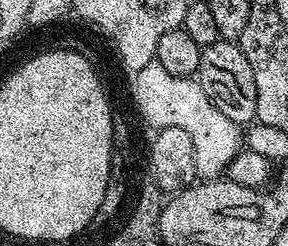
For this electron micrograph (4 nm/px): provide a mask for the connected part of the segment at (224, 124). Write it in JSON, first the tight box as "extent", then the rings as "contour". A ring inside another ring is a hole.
{"extent":[136,64,242,179],"contour":[[[162,64],[150,65],[140,74],[136,84],[136,96],[141,110],[152,123],[170,127],[182,126],[190,131],[190,141],[194,144],[196,173],[201,179],[219,179],[227,171],[228,162],[234,160],[234,156],[242,148],[241,127],[234,120],[230,120],[230,116],[214,108],[195,77],[170,76],[170,72],[162,68]]]}

